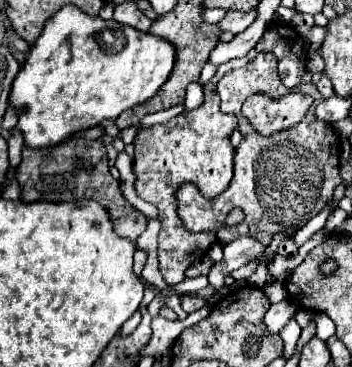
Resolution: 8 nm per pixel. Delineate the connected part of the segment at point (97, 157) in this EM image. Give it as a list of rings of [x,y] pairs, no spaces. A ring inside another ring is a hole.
[[[78,136],[66,138],[58,146],[50,150],[32,150],[26,148],[22,150],[22,162],[16,168],[16,180],[20,182],[22,188],[22,200],[26,202],[36,202],[36,200],[46,200],[46,202],[72,202],[72,200],[96,200],[104,208],[110,210],[110,216],[116,224],[116,232],[124,238],[138,240],[138,236],[146,228],[146,216],[142,212],[136,212],[122,196],[118,188],[118,180],[112,178],[108,170],[108,154],[106,146],[100,140],[84,140]],[[74,158],[82,158],[86,164],[90,164],[94,170],[78,170],[74,166]]]

